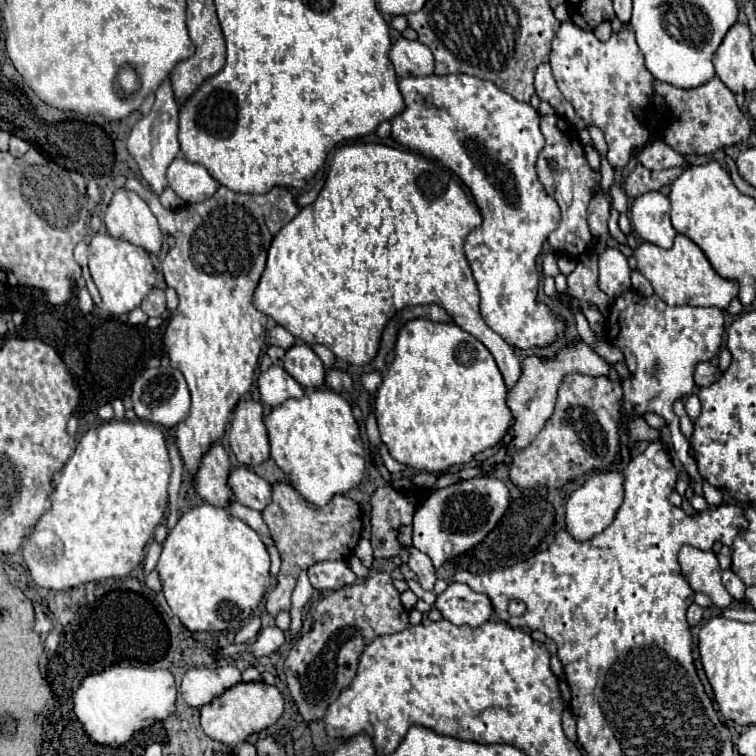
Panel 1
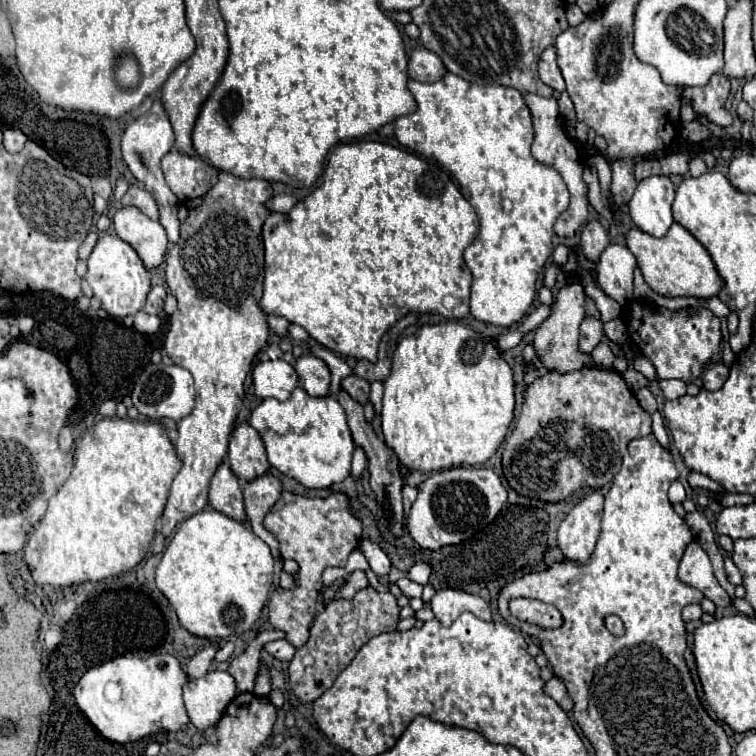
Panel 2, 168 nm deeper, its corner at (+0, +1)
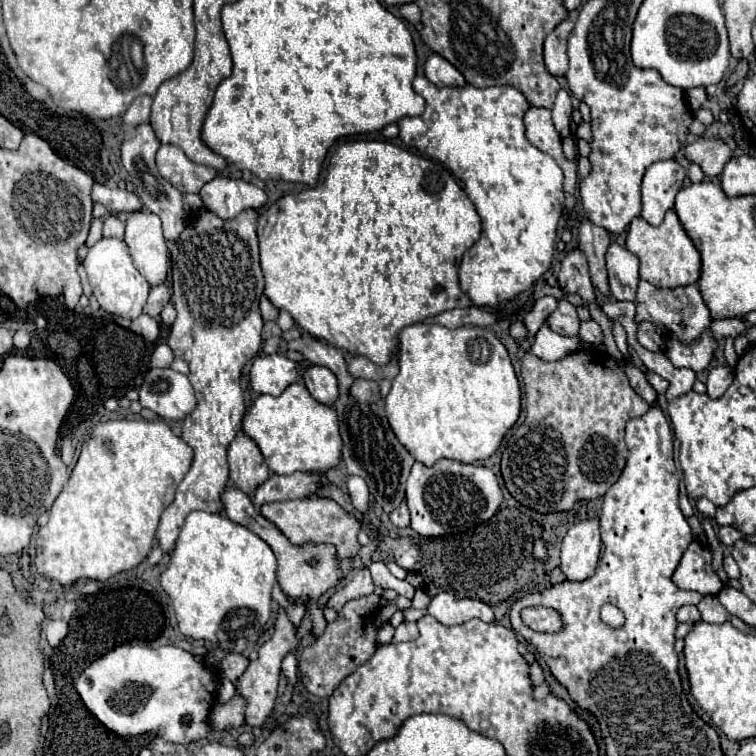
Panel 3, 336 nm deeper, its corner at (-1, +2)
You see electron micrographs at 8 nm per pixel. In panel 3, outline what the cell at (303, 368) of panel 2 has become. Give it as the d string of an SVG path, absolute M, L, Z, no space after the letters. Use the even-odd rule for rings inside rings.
M309 366L303 372L301 378L303 378L307 390L311 392L311 396L315 400L319 400L321 404L331 406L337 400L337 396L339 396L337 378L329 368L325 368L325 366Z

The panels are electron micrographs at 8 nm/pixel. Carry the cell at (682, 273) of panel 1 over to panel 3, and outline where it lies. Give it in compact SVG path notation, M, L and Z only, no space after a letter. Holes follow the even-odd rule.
M669 210L663 224L653 228L645 220L635 218L627 232L627 250L631 250L641 260L639 276L659 288L679 288L695 284L701 274L701 254L683 230L675 210Z

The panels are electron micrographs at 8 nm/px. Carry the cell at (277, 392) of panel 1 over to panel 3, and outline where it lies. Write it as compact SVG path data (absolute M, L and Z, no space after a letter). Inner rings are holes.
M259 356L251 366L249 380L257 394L279 396L289 384L299 380L299 370L297 364L287 356Z

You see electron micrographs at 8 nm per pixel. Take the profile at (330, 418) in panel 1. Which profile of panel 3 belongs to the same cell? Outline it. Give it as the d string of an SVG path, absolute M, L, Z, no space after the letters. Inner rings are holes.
M295 382L281 396L259 396L243 418L243 430L251 436L275 474L327 472L341 462L341 436L333 406L317 402L303 382Z

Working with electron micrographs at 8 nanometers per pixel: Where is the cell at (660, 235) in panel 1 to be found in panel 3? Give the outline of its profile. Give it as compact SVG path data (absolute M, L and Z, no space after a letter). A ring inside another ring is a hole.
M661 160L651 164L641 184L643 198L641 218L645 218L651 226L659 226L667 210L673 208L675 194L683 186L683 178L685 170L675 160Z

